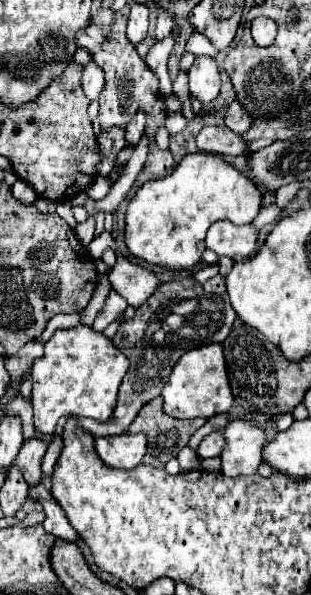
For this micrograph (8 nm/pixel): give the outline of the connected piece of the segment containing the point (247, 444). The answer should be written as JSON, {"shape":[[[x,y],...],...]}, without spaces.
{"shape":[[[233,420],[225,426],[223,434],[225,448],[221,452],[221,472],[231,478],[257,474],[257,468],[261,464],[261,450],[267,444],[265,432],[251,422]]]}

